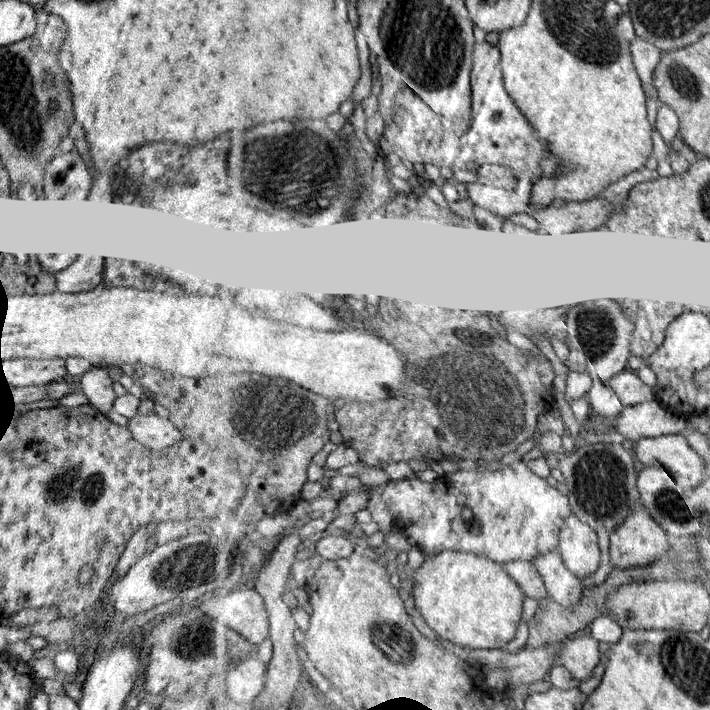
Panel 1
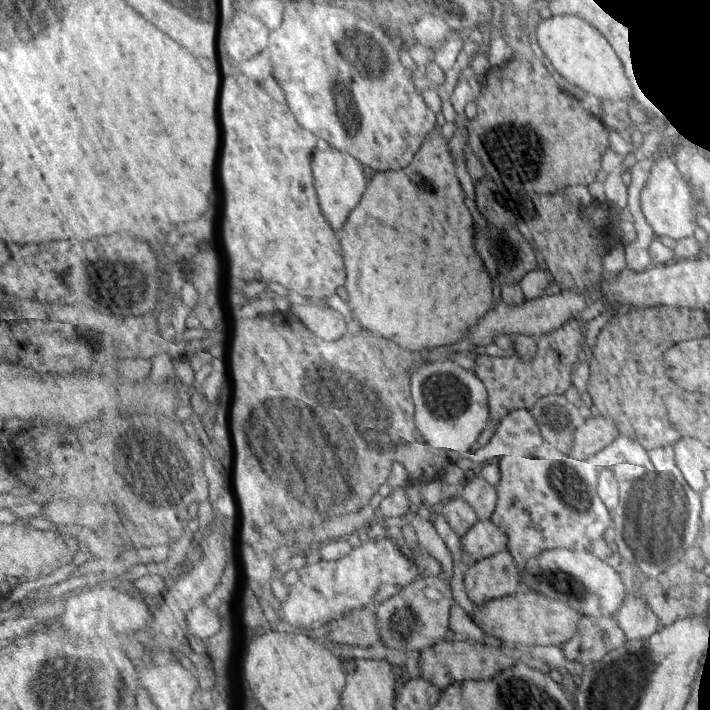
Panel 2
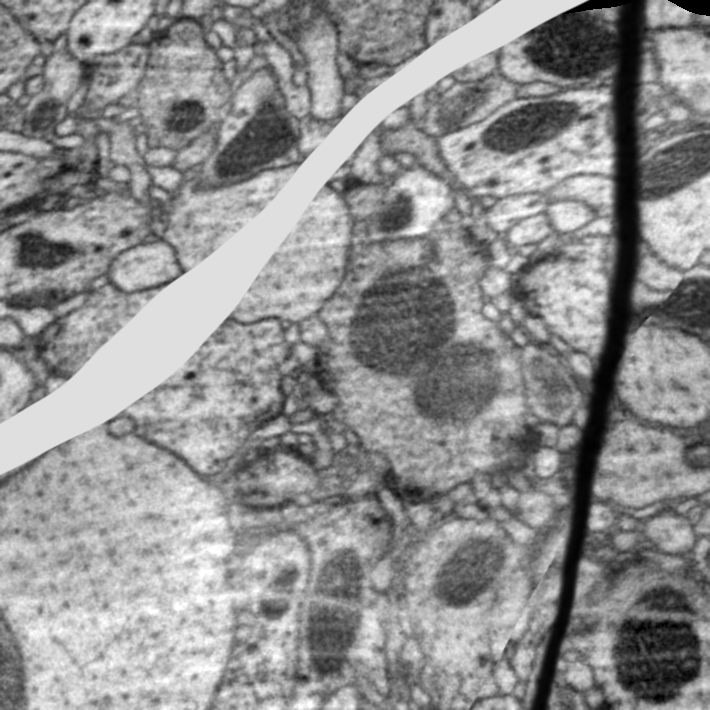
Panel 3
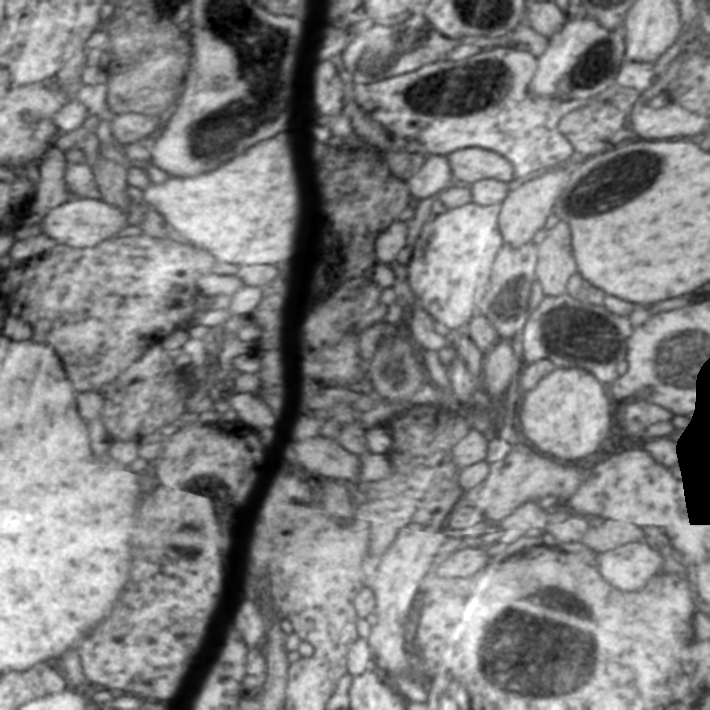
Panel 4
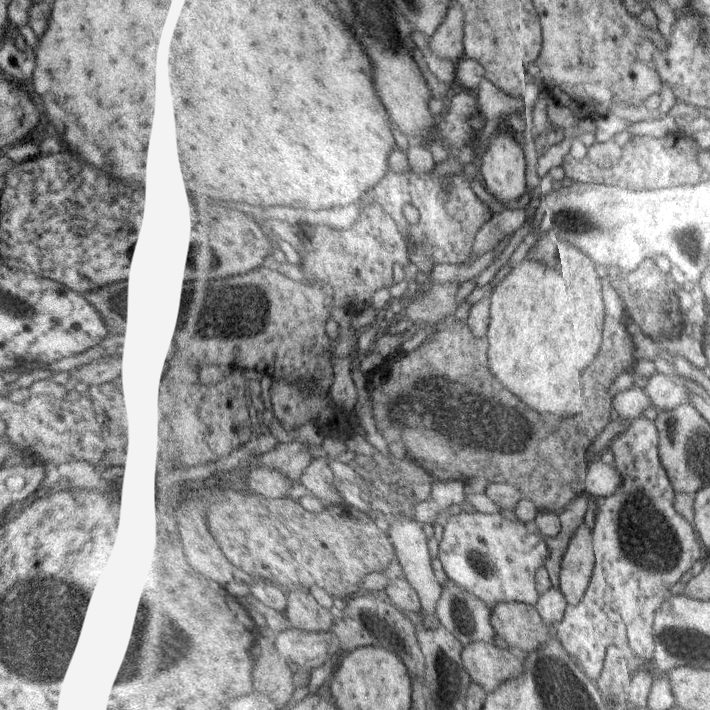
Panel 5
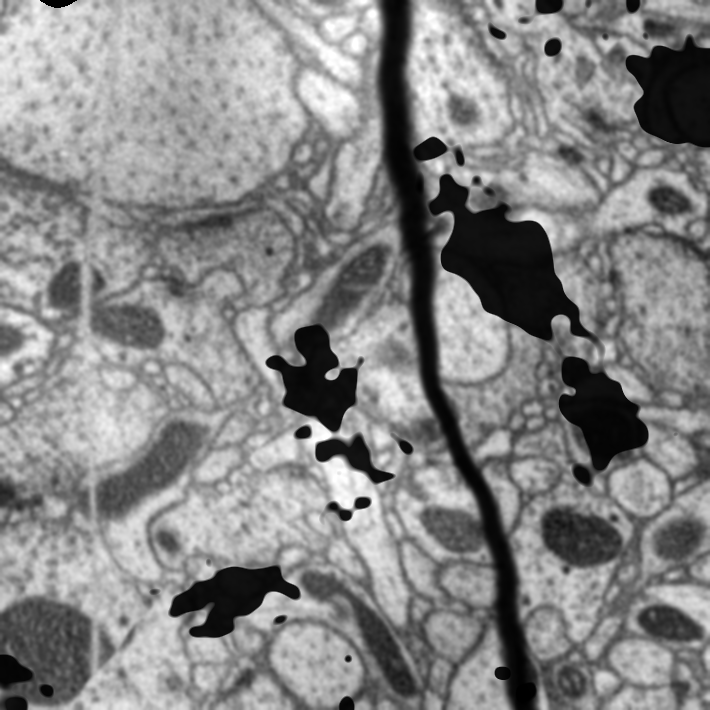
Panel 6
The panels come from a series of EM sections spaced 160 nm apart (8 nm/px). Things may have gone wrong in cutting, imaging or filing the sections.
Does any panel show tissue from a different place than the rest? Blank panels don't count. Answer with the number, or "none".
none

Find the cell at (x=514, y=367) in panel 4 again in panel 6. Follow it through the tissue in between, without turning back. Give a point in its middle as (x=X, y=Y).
(x=342, y=556)

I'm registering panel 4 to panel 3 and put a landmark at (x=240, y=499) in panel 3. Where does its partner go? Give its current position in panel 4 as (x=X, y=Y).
(x=107, y=435)

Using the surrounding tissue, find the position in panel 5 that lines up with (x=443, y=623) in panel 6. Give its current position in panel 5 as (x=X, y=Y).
(x=471, y=648)

